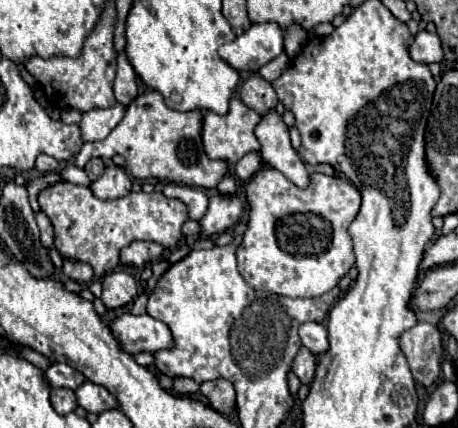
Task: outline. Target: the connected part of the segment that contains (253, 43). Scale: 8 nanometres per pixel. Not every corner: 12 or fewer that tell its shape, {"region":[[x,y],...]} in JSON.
{"region":[[276,23],[252,25],[218,55],[258,73],[284,51]]}

